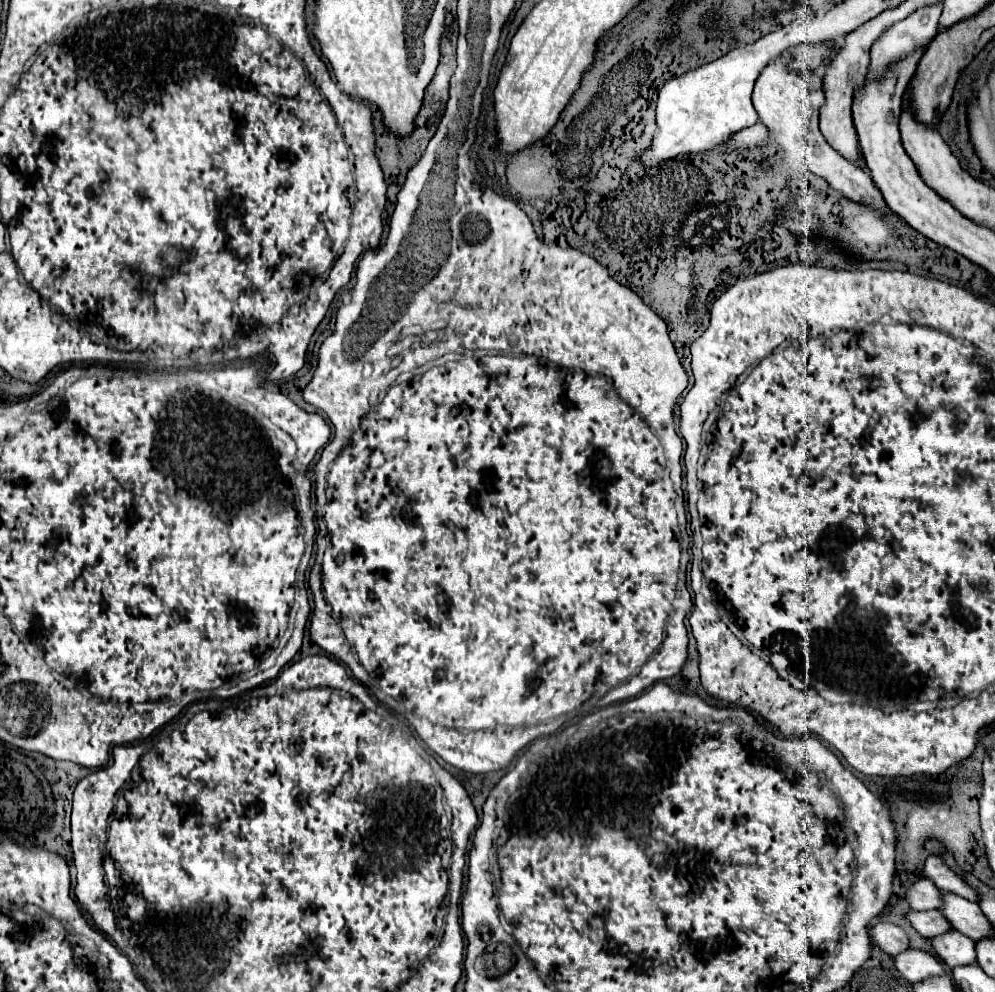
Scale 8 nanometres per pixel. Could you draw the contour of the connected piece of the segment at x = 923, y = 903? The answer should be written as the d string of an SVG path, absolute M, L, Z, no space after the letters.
M920 878L908 890L906 898L910 900L910 906L914 910L940 910L944 904L942 892L934 886L934 882L930 878Z

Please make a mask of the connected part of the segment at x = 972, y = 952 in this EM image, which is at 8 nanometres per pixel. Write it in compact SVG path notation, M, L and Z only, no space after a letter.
M958 930L946 932L944 936L932 938L932 946L936 954L950 966L966 966L966 964L976 964L976 942L970 940L968 936L960 934Z

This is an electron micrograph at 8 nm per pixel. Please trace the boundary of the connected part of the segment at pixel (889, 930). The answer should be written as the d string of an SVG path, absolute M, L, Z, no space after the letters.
M878 924L874 930L872 930L872 938L874 938L874 944L880 946L886 954L890 956L896 956L904 950L908 950L908 934L896 926L896 924Z

